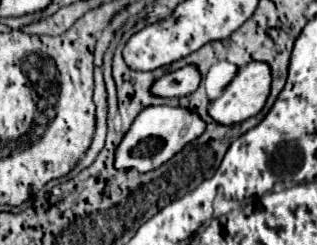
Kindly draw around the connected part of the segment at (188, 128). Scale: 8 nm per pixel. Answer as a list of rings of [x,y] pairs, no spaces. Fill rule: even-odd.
[[[150,106],[144,108],[136,120],[132,122],[130,130],[126,132],[124,140],[116,148],[116,168],[136,168],[138,172],[150,172],[178,154],[186,144],[196,140],[206,128],[206,122],[190,108],[182,106]]]

